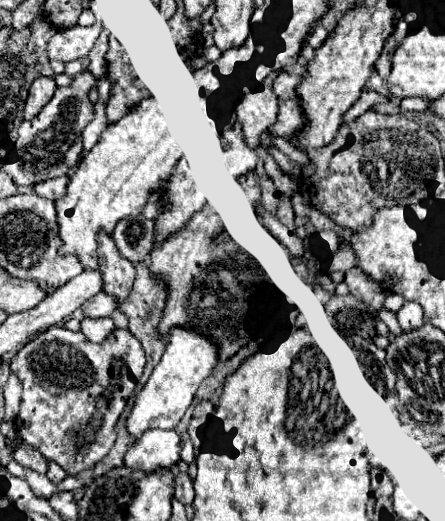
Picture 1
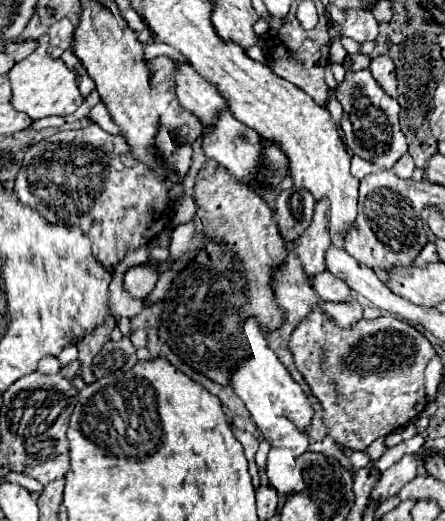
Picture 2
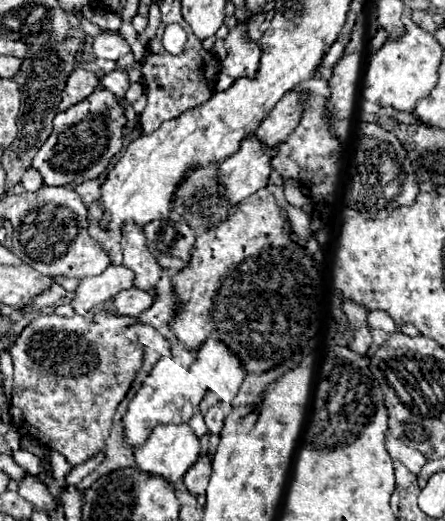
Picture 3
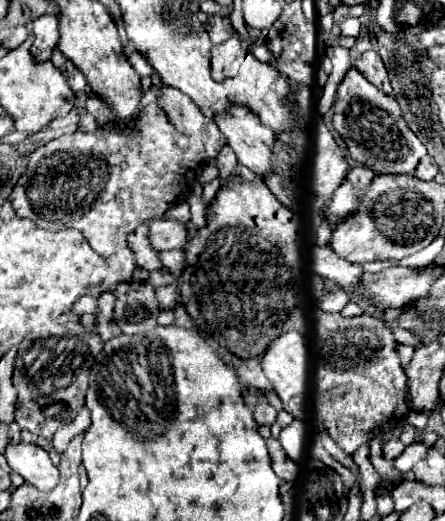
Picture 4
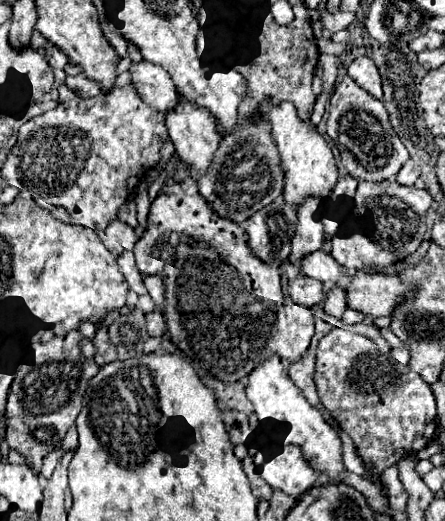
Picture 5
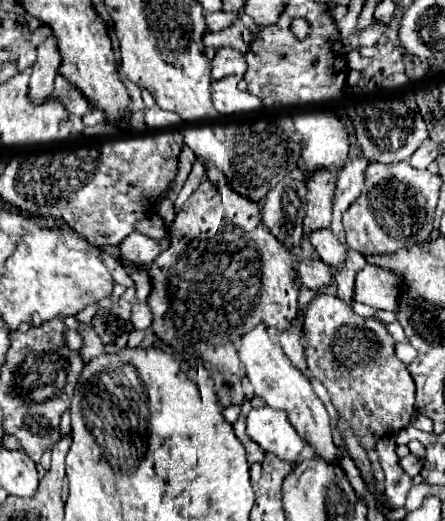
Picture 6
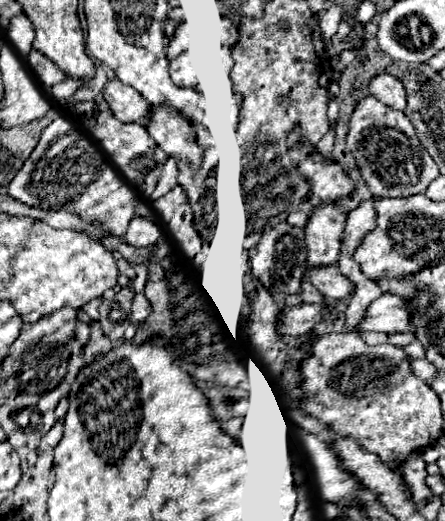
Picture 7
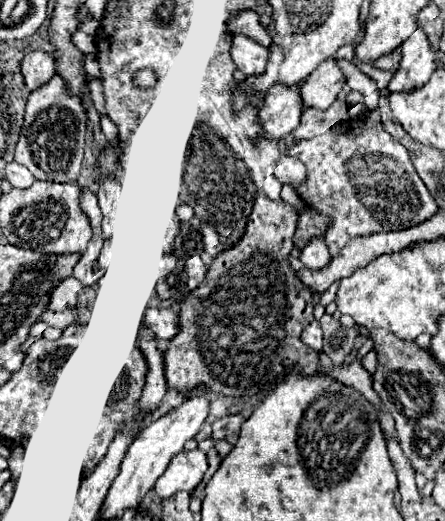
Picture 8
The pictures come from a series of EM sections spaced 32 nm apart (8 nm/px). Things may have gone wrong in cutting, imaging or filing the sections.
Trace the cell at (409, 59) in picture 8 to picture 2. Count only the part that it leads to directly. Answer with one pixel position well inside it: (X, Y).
(61, 33)

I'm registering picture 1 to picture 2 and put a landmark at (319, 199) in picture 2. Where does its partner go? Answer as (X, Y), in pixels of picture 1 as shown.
(107, 227)

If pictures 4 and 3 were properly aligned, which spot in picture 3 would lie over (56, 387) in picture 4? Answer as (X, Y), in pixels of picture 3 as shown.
(415, 409)

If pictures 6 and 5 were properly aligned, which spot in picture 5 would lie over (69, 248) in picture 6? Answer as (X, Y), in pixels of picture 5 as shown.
(95, 258)

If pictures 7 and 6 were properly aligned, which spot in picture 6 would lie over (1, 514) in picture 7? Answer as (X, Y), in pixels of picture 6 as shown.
(20, 518)

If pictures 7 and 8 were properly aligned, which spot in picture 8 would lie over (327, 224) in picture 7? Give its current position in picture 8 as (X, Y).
(110, 200)

